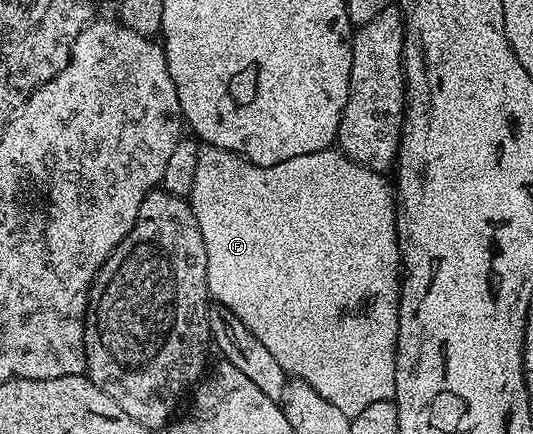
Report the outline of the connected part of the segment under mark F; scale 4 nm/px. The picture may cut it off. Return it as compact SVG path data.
M200 146L197 157L197 174L193 177L193 189L189 202L197 217L201 237L205 241L207 258L207 290L216 304L229 309L243 324L277 357L277 365L288 376L304 379L325 401L337 405L341 413L355 416L377 401L395 398L395 346L397 345L397 325L399 324L399 289L401 286L401 260L399 258L399 238L395 228L395 192L387 183L386 174L370 171L355 163L338 149L328 149L317 153L305 153L305 157L289 157L281 165L258 167L243 156L220 147Z

